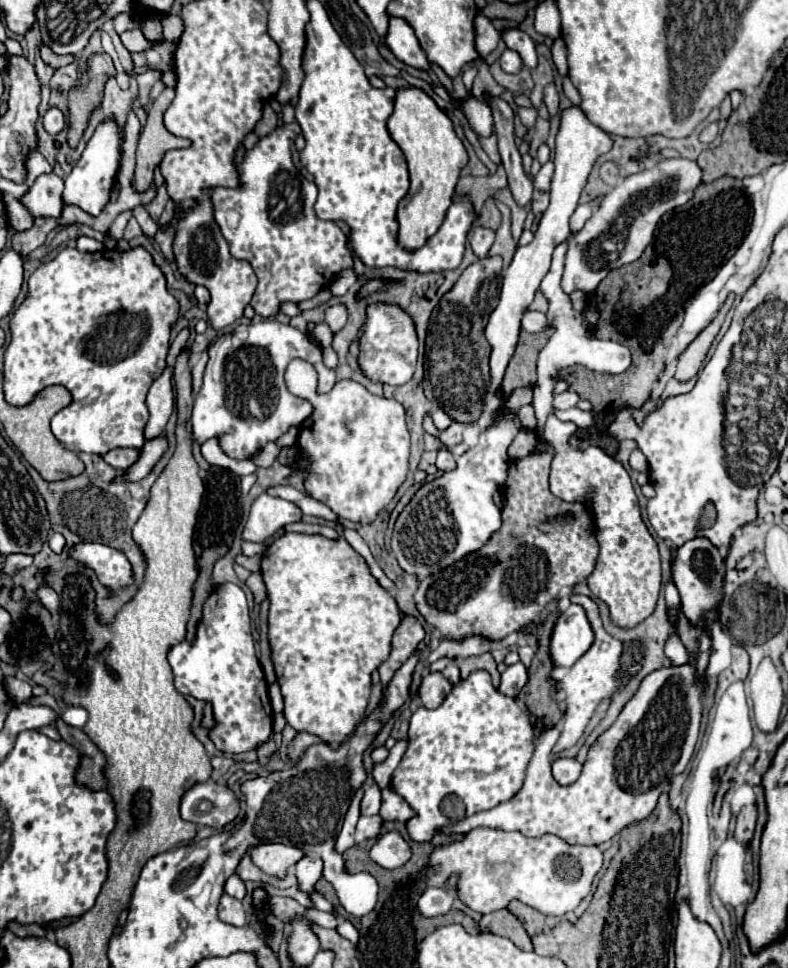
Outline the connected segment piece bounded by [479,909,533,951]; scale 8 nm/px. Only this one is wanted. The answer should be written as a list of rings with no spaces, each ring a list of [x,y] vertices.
[[[501,909],[501,911],[495,911],[495,913],[483,915],[481,921],[479,921],[479,927],[481,927],[481,933],[505,935],[521,951],[533,951],[531,937],[527,935],[521,921],[509,909]]]

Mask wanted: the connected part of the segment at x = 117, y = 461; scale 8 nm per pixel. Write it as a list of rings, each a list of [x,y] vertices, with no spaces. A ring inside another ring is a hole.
[[[113,449],[103,455],[103,461],[115,469],[125,469],[125,465],[133,461],[133,457],[137,457],[135,449]]]

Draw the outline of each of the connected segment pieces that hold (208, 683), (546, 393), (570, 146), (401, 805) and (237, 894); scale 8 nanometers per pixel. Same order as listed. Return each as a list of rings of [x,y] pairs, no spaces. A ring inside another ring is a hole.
[[[233,583],[217,585],[203,605],[195,641],[185,639],[171,645],[167,659],[175,675],[175,689],[213,707],[215,727],[209,729],[209,739],[219,751],[229,755],[245,753],[261,747],[271,737],[273,709],[265,687],[261,687],[265,675],[255,655],[249,605],[241,587]]]
[[[549,323],[555,333],[547,341],[547,345],[541,349],[539,359],[537,359],[537,383],[533,387],[533,407],[537,415],[537,439],[543,439],[543,425],[545,419],[553,413],[553,389],[557,385],[559,371],[567,369],[571,365],[583,365],[587,369],[599,371],[599,373],[623,373],[631,365],[631,353],[625,349],[625,345],[617,341],[601,341],[593,335],[587,335],[585,327],[581,323]]]
[[[571,107],[571,109],[563,111],[561,127],[559,127],[555,143],[557,143],[557,147],[555,147],[555,159],[553,159],[555,161],[555,175],[553,175],[553,183],[551,183],[551,203],[539,221],[539,229],[535,231],[535,239],[527,247],[517,247],[515,257],[503,275],[499,305],[491,313],[487,329],[485,329],[487,341],[491,345],[491,385],[489,385],[491,395],[495,395],[503,383],[509,361],[519,345],[521,319],[527,313],[527,305],[533,301],[537,285],[541,283],[541,279],[547,275],[547,271],[551,267],[551,255],[553,255],[555,247],[571,237],[569,217],[579,203],[579,195],[581,195],[581,189],[587,181],[587,175],[589,175],[593,163],[597,161],[597,157],[607,153],[613,145],[609,135],[603,129],[599,129],[597,125],[593,125],[579,107]]]
[[[383,789],[381,791],[381,811],[379,815],[385,821],[401,821],[405,823],[409,817],[413,817],[413,811],[409,809],[409,805],[405,805],[405,801],[401,797],[397,797],[397,793],[393,793],[391,789]]]
[[[231,875],[225,883],[225,893],[235,899],[243,899],[245,897],[245,883],[237,875]]]

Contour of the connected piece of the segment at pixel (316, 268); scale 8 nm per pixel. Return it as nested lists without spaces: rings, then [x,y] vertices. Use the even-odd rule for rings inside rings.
[[[297,123],[277,127],[271,135],[263,137],[263,139],[257,143],[257,147],[253,147],[251,151],[247,151],[243,163],[237,165],[239,177],[241,177],[241,181],[243,181],[243,185],[241,185],[239,189],[225,189],[225,187],[221,187],[221,189],[213,189],[213,191],[211,191],[211,193],[213,193],[213,205],[215,205],[215,221],[219,223],[219,227],[221,227],[221,231],[223,231],[223,237],[227,239],[227,243],[229,243],[229,247],[231,247],[231,255],[233,255],[235,259],[245,259],[245,261],[249,261],[251,267],[253,267],[253,271],[255,271],[255,275],[259,277],[259,285],[257,285],[257,291],[255,291],[255,295],[253,295],[253,299],[251,299],[251,307],[255,309],[257,315],[261,315],[261,317],[265,317],[265,319],[267,319],[267,317],[275,317],[277,313],[281,313],[281,305],[287,303],[287,301],[291,301],[291,303],[301,303],[301,301],[305,301],[305,299],[311,299],[311,297],[317,295],[325,285],[331,287],[333,279],[335,279],[341,271],[353,269],[353,253],[351,253],[349,247],[347,247],[347,235],[339,229],[337,223],[333,223],[333,221],[321,221],[321,219],[315,215],[313,205],[315,205],[315,197],[317,197],[317,185],[315,185],[315,183],[309,183],[309,181],[295,169],[295,165],[293,165],[291,149],[289,149],[289,147],[291,147],[291,141],[297,137],[297,133],[299,133],[299,125],[297,125]]]

